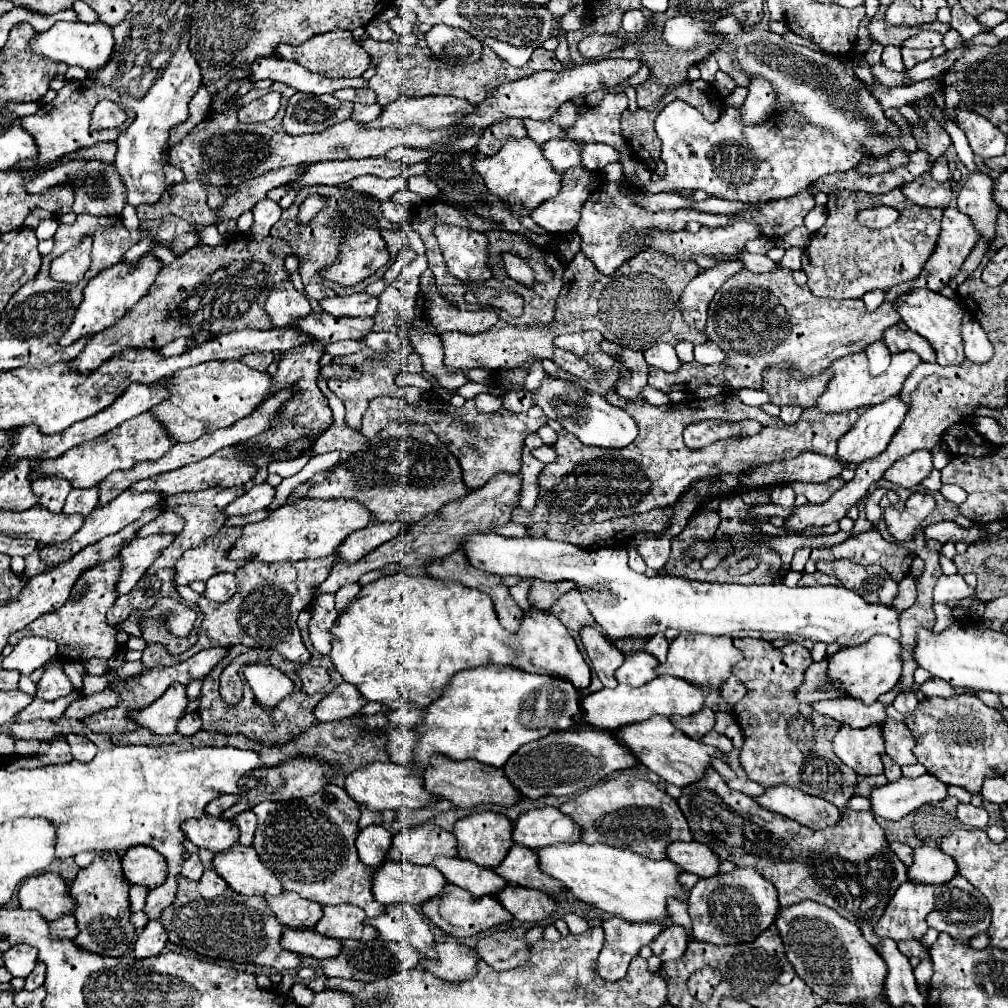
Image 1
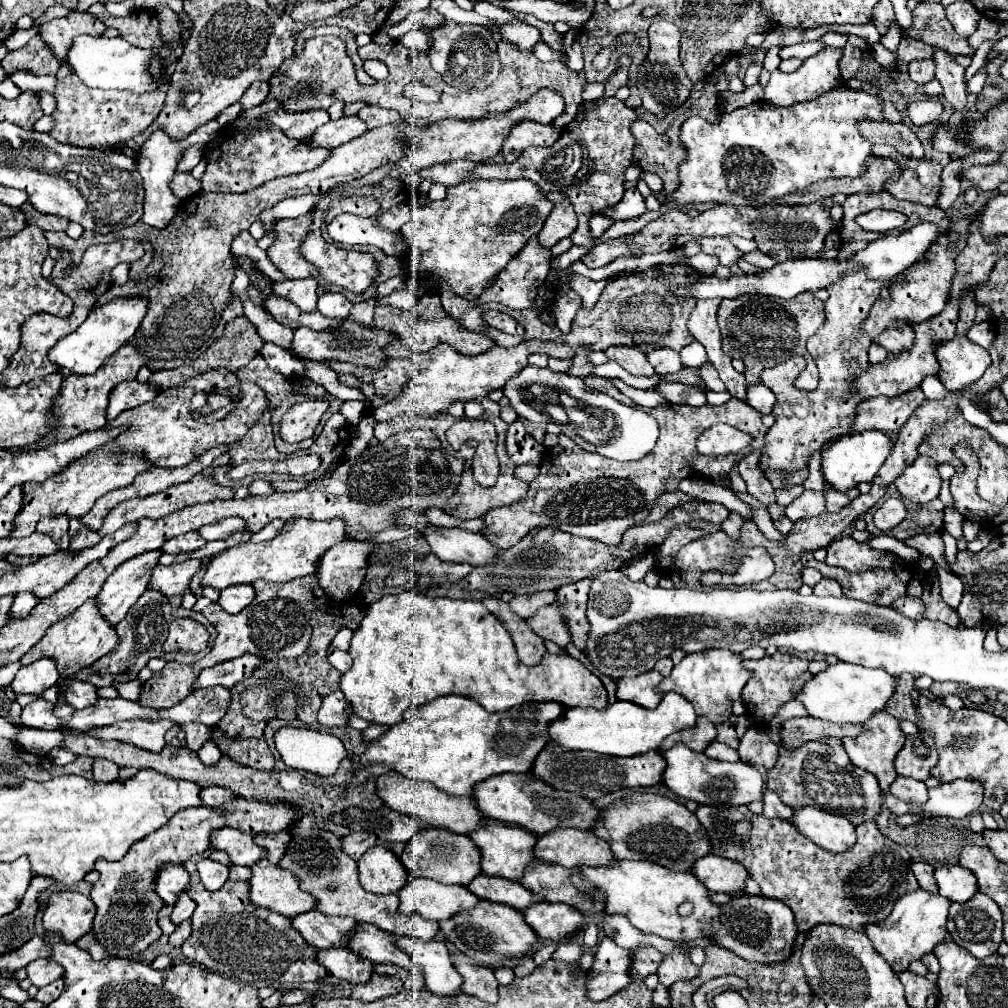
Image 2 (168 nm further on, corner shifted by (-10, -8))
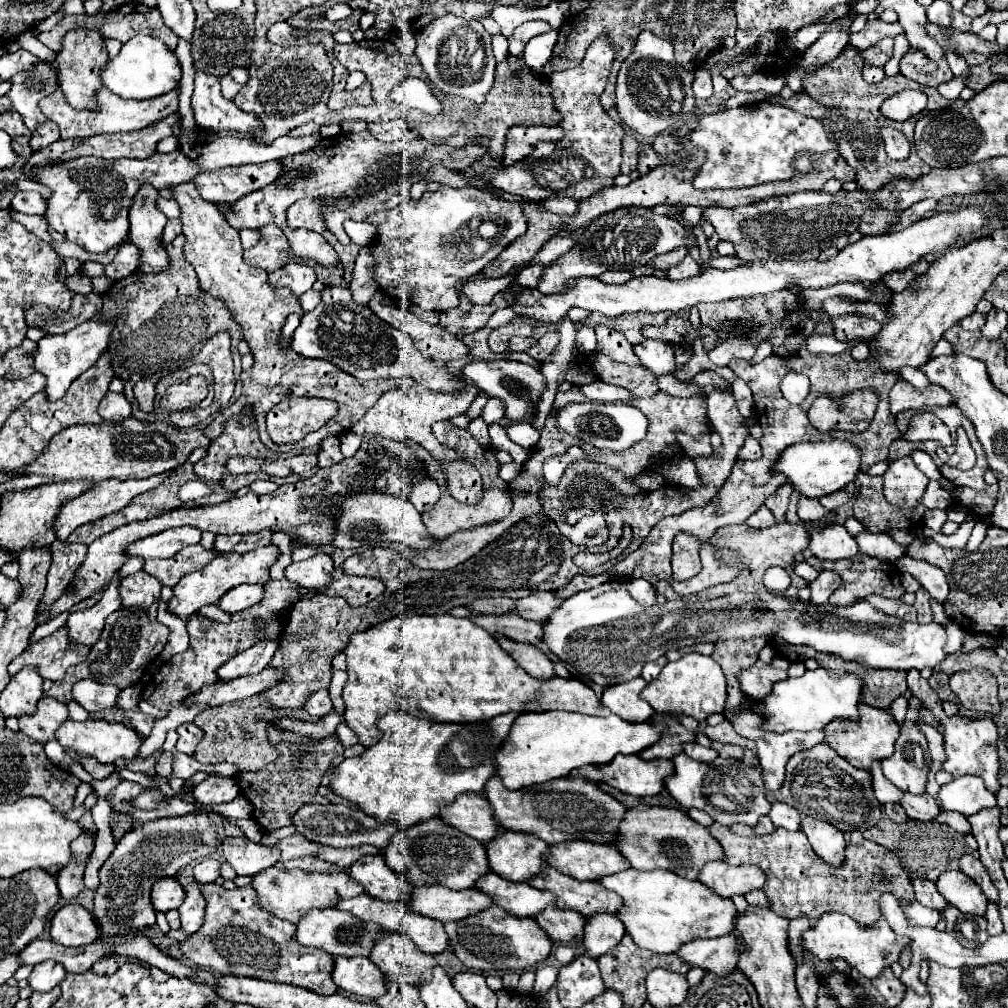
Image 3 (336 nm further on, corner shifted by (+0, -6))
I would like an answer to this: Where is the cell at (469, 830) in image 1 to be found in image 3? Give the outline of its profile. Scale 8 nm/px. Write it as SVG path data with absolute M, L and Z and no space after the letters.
M499 830L497 836L485 844L485 850L491 872L505 880L527 882L527 878L533 878L547 866L543 862L547 844L531 834Z

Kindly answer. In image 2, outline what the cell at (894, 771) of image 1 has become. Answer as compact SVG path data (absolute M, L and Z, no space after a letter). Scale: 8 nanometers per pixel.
M897 776L897 780L891 784L889 792L907 804L925 804L927 802L927 786L913 778Z

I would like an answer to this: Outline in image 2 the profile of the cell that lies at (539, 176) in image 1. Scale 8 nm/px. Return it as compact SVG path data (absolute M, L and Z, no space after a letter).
M469 180L467 184L451 186L451 188L447 188L447 196L445 196L443 200L439 200L439 202L429 202L429 204L425 204L425 206L413 208L413 210L411 210L411 220L401 228L401 236L403 236L403 240L405 240L405 246L409 248L409 262L407 262L407 266L409 266L409 270L415 274L415 276L409 274L409 278L415 280L417 288L421 286L421 288L425 288L425 290L427 290L427 288L441 288L441 284L443 284L443 280L445 280L445 282L449 284L449 290L451 290L453 294L457 294L457 296L461 296L461 298L465 298L465 300L475 300L475 298L483 292L485 284L487 284L489 280L493 280L493 278L507 266L507 262L509 262L511 258L517 256L517 252L523 248L523 244L525 244L531 236L537 236L537 234L539 234L539 230L543 228L543 222L547 220L549 212L551 212L551 202L539 192L539 188L535 188L535 184L531 184L531 180Z

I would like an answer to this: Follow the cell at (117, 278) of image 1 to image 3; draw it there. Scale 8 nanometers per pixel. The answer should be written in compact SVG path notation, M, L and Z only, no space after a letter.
M87 320L79 324L77 328L65 332L65 334L47 334L37 342L37 352L35 352L35 370L47 376L47 386L45 392L49 400L59 400L63 394L69 390L71 382L83 374L87 368L97 362L97 358L107 350L109 338L113 332L113 322L109 320Z

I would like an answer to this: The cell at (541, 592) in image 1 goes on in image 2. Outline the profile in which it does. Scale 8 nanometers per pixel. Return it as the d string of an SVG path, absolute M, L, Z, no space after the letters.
M537 592L537 594L527 594L527 596L515 596L509 602L509 606L517 616L527 618L527 616L533 616L539 608L553 602L555 602L555 592Z

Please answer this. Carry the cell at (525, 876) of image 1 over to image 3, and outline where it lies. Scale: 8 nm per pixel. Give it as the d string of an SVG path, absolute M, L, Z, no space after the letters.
M555 868L533 876L529 884L533 888L553 892L557 898L557 908L569 908L583 916L591 916L595 912L615 914L621 908L621 898L611 890L605 890L597 882L579 882Z

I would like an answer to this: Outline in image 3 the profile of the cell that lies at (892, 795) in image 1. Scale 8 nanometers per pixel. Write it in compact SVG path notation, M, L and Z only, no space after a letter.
M977 776L955 778L953 782L943 784L937 794L937 802L943 810L955 810L963 816L971 816L983 808L997 806L995 796L985 788L981 778Z

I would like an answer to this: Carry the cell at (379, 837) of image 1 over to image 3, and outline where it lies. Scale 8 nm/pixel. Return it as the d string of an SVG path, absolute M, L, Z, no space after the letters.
M367 854L361 862L355 862L349 868L349 876L359 882L365 892L379 900L405 900L409 902L411 886L405 884L401 874L387 866L381 854Z

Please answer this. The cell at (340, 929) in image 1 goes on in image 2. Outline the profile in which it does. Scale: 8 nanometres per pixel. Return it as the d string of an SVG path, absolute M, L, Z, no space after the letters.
M357 924L349 950L357 952L359 956L365 956L373 964L385 962L385 964L395 964L403 968L413 966L413 960L395 944L395 936L371 924Z

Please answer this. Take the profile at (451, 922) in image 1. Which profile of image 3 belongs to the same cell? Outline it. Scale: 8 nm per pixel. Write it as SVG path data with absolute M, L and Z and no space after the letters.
M495 904L463 920L445 922L443 926L455 956L467 968L479 972L523 972L547 958L551 952L551 940L533 918L517 918Z

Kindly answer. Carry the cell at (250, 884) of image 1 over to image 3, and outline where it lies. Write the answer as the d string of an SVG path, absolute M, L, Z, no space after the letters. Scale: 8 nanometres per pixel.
M271 866L269 870L263 870L261 874L253 876L253 890L257 894L257 904L263 910L269 910L269 914L275 914L277 918L295 924L311 908L329 908L335 906L335 902L341 898L359 896L363 892L363 886L351 880L347 872L319 874L307 870L281 870L277 866Z

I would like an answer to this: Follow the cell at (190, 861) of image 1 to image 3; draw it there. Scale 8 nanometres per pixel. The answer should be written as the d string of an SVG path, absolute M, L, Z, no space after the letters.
M205 858L193 868L193 878L197 882L215 882L219 878L219 866L217 858Z

